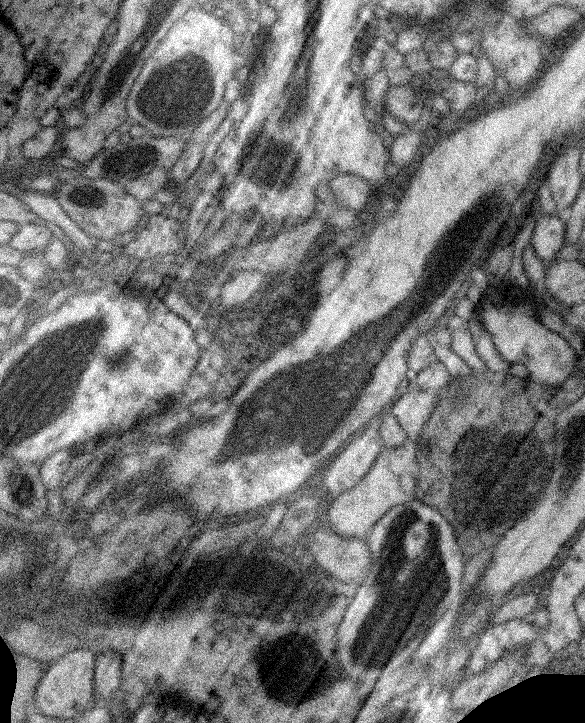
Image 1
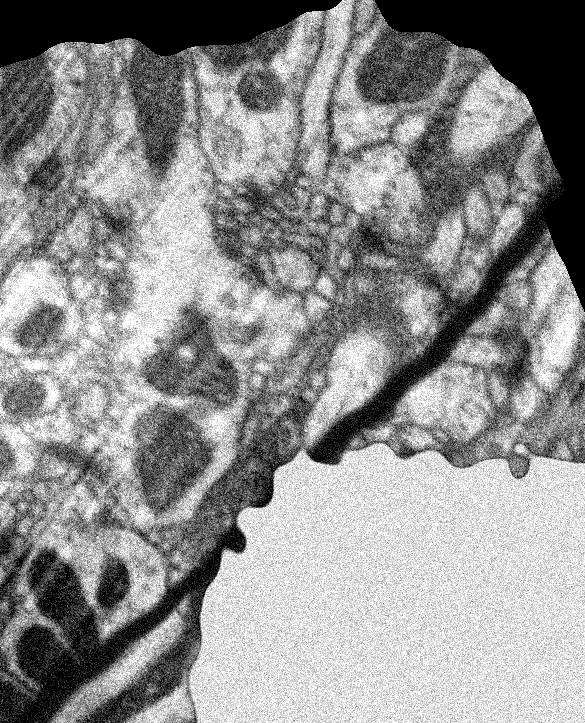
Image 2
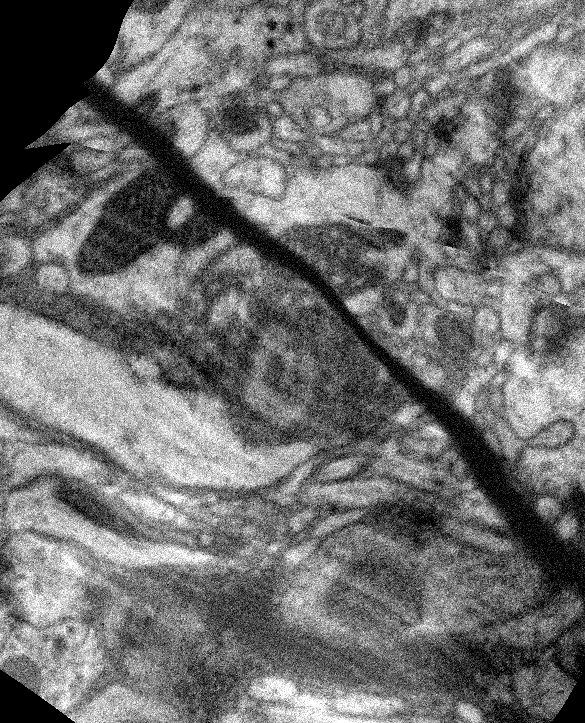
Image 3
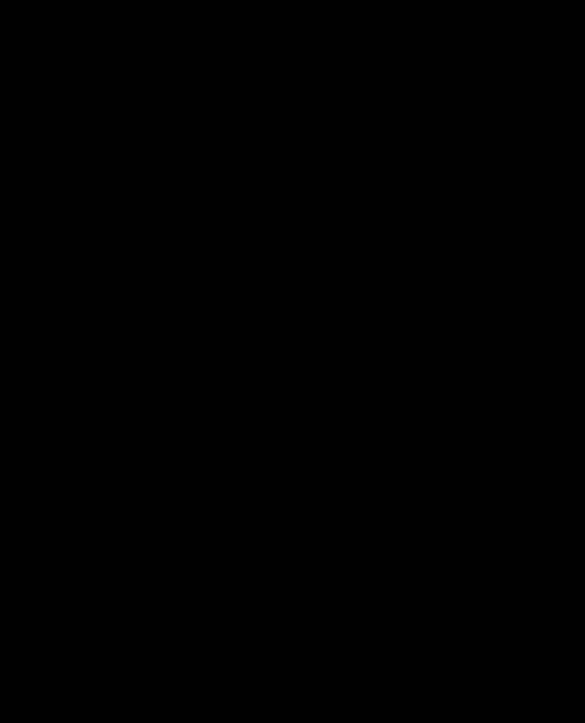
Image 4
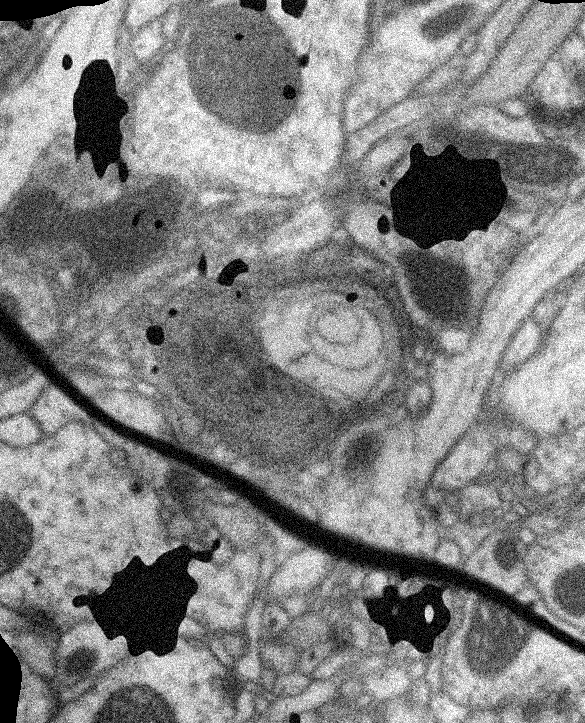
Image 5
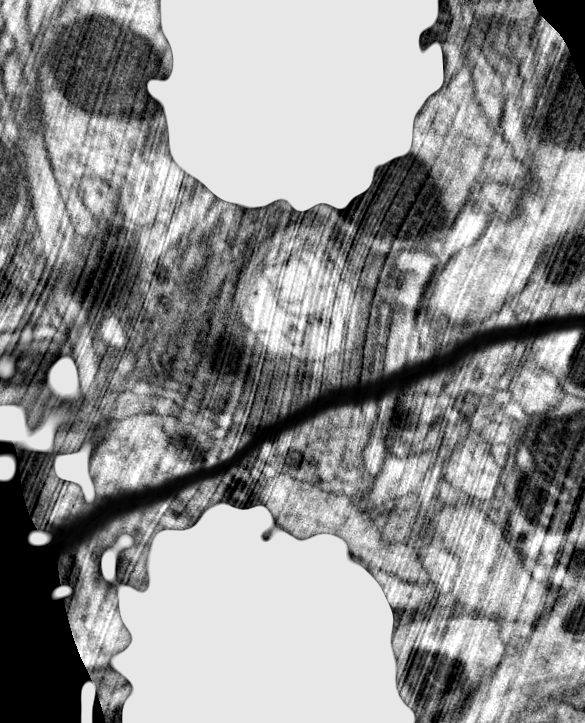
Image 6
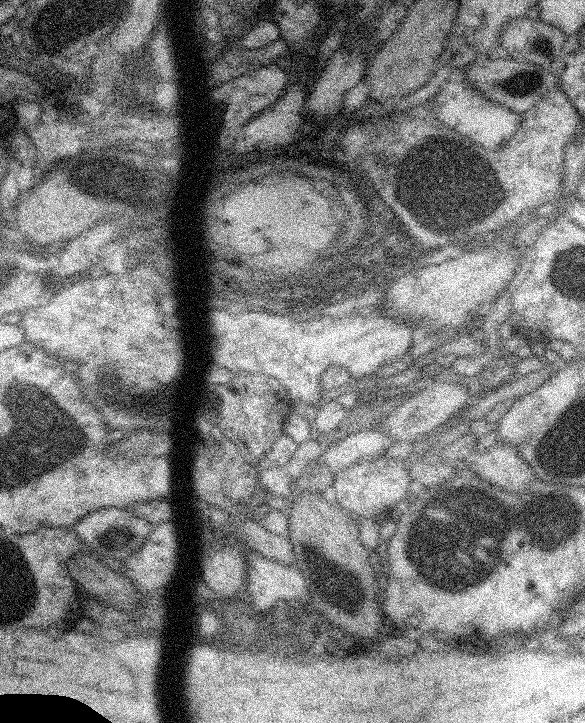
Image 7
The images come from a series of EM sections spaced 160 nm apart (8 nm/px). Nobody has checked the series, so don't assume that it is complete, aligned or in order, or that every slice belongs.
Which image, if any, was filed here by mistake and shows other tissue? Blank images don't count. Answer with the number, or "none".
none

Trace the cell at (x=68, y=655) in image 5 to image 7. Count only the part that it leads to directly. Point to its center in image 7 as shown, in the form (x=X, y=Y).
(x=110, y=532)

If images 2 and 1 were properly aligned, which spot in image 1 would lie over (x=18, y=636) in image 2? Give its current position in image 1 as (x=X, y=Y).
(x=25, y=354)

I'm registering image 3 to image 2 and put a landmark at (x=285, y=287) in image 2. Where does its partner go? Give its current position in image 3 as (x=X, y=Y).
(x=491, y=293)

